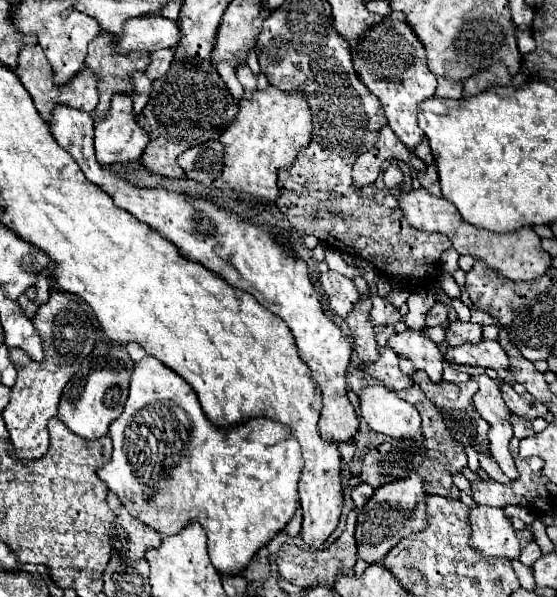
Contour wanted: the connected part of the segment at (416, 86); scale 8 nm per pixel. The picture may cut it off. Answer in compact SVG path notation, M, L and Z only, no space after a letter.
M382 16L382 22L378 22L374 30L370 28L370 32L366 32L356 46L352 46L352 60L360 82L382 102L388 126L410 150L414 150L424 138L420 126L416 124L416 106L434 96L436 90L436 76L426 66L426 48L420 38L412 32L406 20Z

